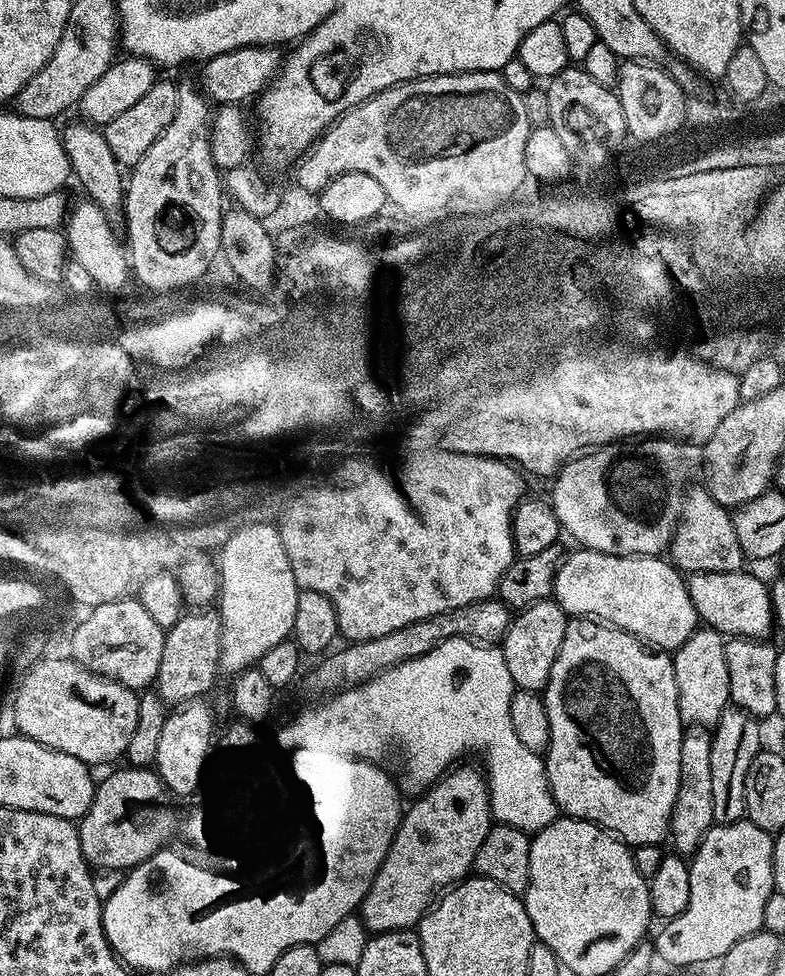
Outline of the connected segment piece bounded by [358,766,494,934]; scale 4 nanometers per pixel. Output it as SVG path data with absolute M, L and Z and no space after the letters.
M456 766L445 772L435 784L431 785L431 787L421 795L425 795L421 800L414 801L409 808L407 805L406 811L401 815L400 825L394 834L390 850L386 854L386 858L382 862L382 866L370 886L370 890L365 894L364 901L360 903L358 909L358 915L360 919L363 920L364 926L368 929L369 933L379 934L381 932L402 932L415 929L417 925L419 925L420 919L428 913L428 909L444 895L445 891L459 884L461 880L465 879L465 877L473 871L476 863L476 855L478 854L478 846L482 846L483 840L486 839L486 834L494 823L492 819L492 793L488 791L488 782L485 773L481 771L479 767L476 767L477 769L460 767L461 766Z

